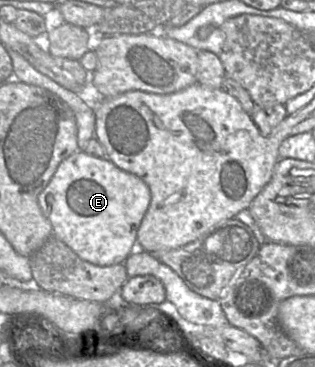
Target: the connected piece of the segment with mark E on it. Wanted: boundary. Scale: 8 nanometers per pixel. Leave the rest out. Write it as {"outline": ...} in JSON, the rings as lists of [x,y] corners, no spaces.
{"outline":[[[79,151],[64,160],[58,167],[45,190],[39,195],[39,206],[43,215],[50,221],[53,227],[53,235],[69,246],[82,260],[100,267],[124,264],[126,259],[134,253],[137,247],[137,235],[145,214],[151,202],[151,192],[148,185],[138,176],[125,172],[118,168],[109,159],[100,159]]]}

